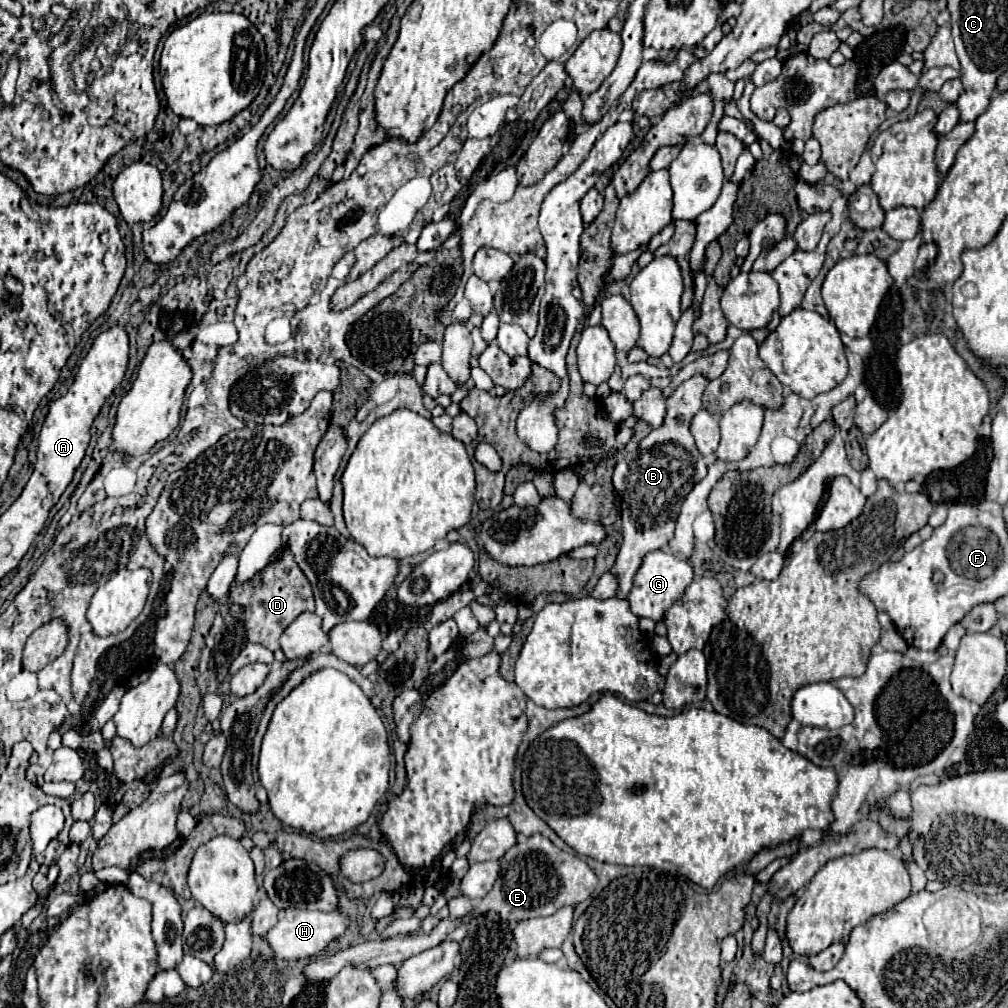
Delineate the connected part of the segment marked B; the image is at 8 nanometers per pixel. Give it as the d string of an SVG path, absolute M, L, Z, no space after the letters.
M694 375L688 381L684 381L666 399L668 413L662 427L654 429L648 437L644 437L638 449L622 457L614 469L614 489L622 499L620 517L624 535L618 559L612 567L612 571L616 571L620 579L616 597L626 599L644 555L668 545L668 541L674 535L678 505L682 505L682 499L696 485L694 481L696 467L698 471L706 471L706 461L700 455L700 451L696 451L694 437L690 435L690 421L702 409L702 395L708 381L710 379L704 375Z

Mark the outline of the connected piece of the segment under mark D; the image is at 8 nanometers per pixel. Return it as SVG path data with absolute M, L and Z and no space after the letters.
M282 549L280 559L266 567L264 571L264 585L252 587L250 581L244 585L234 583L230 589L230 601L232 601L232 615L240 621L244 621L246 635L250 643L260 643L270 651L278 651L278 639L282 631L304 611L314 611L314 597L312 587L300 567L296 567L296 561L292 559L292 553L288 549Z

